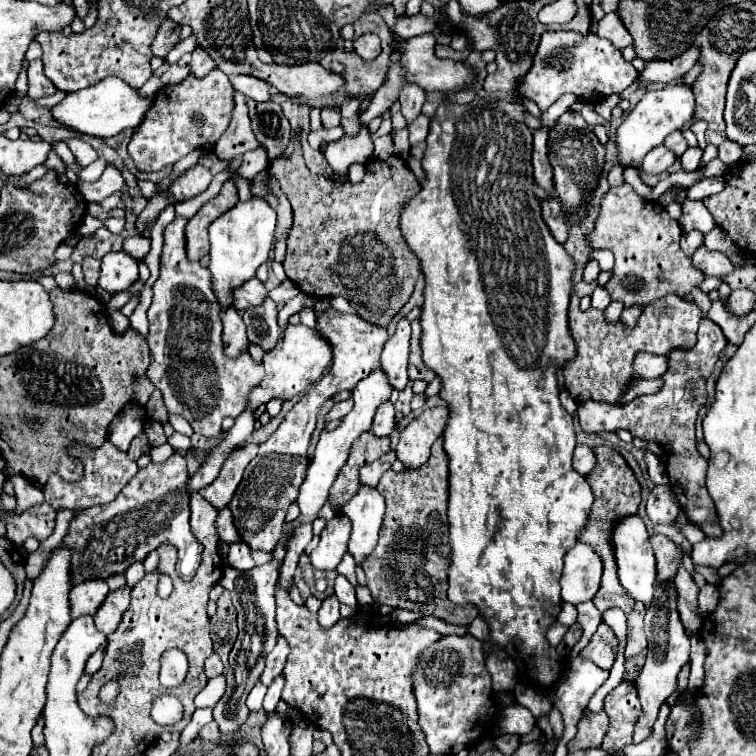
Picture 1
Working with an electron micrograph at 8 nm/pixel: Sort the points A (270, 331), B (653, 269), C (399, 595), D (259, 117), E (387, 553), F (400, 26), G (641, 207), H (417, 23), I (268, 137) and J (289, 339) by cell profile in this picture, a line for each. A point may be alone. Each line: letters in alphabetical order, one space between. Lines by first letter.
A
B G
C E
D I
F H
J

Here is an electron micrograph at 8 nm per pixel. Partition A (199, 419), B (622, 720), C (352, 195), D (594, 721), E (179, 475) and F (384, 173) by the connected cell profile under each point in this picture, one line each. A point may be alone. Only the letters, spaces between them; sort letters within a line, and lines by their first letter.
A
B
C F
D
E

